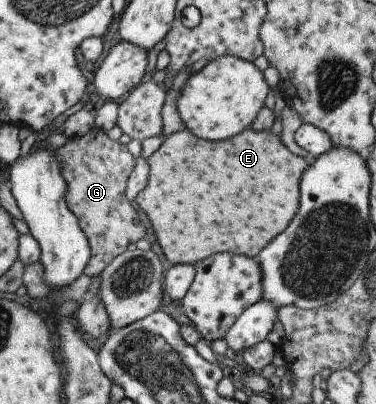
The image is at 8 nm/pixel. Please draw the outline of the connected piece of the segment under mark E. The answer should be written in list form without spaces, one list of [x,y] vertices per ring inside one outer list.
[[[186,129],[177,131],[162,140],[160,147],[148,157],[147,164],[150,171],[148,185],[135,195],[134,201],[138,204],[138,207],[148,215],[148,219],[150,219],[150,223],[152,223],[152,231],[154,231],[154,235],[156,235],[156,241],[158,241],[158,245],[160,245],[160,249],[162,249],[162,253],[164,253],[164,257],[170,265],[186,263],[194,265],[196,261],[202,261],[202,259],[206,259],[208,255],[212,255],[212,253],[222,253],[222,251],[224,251],[224,253],[242,253],[242,255],[248,255],[248,257],[254,258],[258,251],[260,251],[266,243],[270,243],[270,239],[272,239],[274,235],[278,235],[278,233],[290,223],[290,219],[294,217],[296,205],[298,205],[298,179],[300,179],[300,173],[309,166],[302,157],[292,155],[292,153],[280,143],[280,139],[278,139],[274,133],[270,133],[270,131],[252,131],[252,129],[244,129],[244,131],[240,131],[238,135],[234,135],[234,137],[230,137],[230,139],[224,139],[224,141],[202,141],[202,139],[194,137],[194,135]]]

